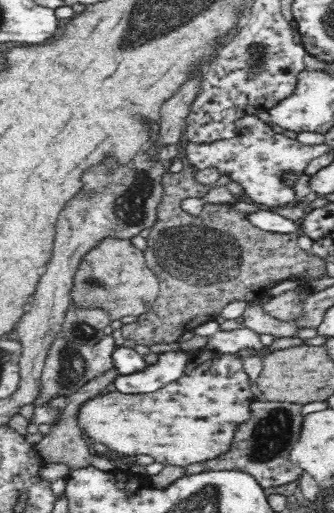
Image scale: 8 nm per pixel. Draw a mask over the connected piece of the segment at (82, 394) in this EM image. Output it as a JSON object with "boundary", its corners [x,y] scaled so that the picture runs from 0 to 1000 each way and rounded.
{"boundary":[[[344,715],[323,719],[305,731],[237,754],[228,766],[207,770],[198,793],[186,801],[180,815],[153,830],[144,848],[132,850],[117,864],[99,867],[141,903],[198,903],[213,914],[269,908],[275,877],[260,867],[263,858],[254,856],[251,860],[251,856],[240,854],[251,840],[237,827],[237,801],[266,778],[317,766],[317,754],[359,731],[362,727]]]}

